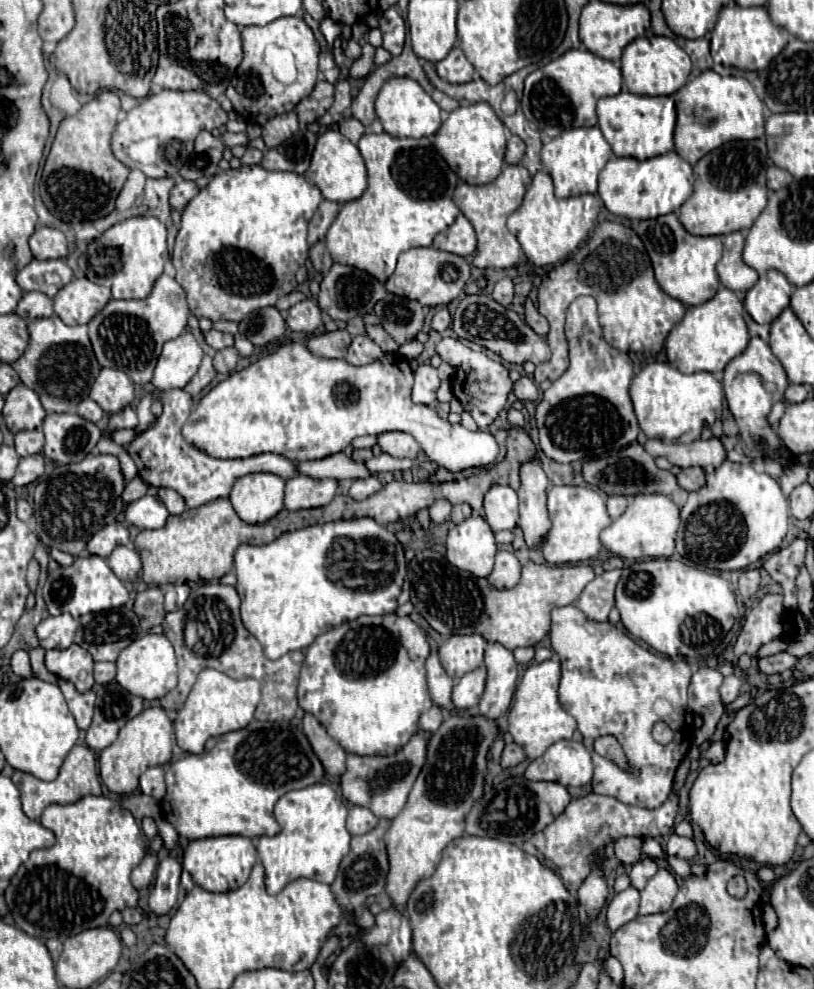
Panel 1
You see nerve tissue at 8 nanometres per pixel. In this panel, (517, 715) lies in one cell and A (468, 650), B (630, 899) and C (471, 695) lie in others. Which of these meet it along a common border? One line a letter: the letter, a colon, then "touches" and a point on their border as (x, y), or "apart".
A: apart
B: apart
C: apart

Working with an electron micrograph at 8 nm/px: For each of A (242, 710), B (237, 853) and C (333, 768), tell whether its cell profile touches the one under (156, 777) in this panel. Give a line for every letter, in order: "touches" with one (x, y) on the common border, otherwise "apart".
A: apart
B: apart
C: apart

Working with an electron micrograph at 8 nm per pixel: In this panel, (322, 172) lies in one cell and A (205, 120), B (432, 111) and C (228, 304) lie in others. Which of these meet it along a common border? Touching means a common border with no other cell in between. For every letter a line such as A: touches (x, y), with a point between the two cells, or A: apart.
A: apart
B: apart
C: touches (314, 184)

